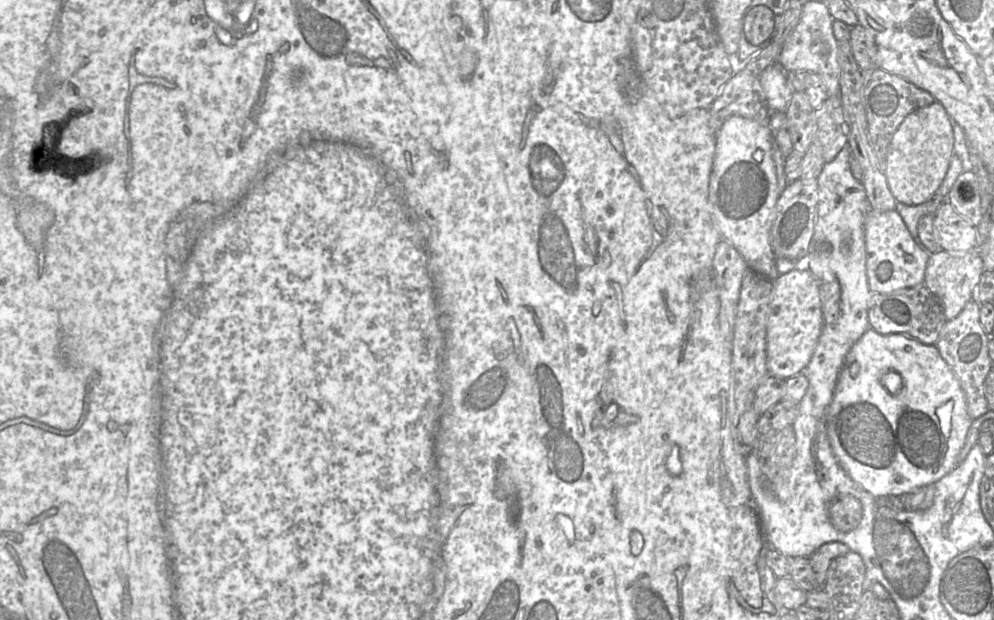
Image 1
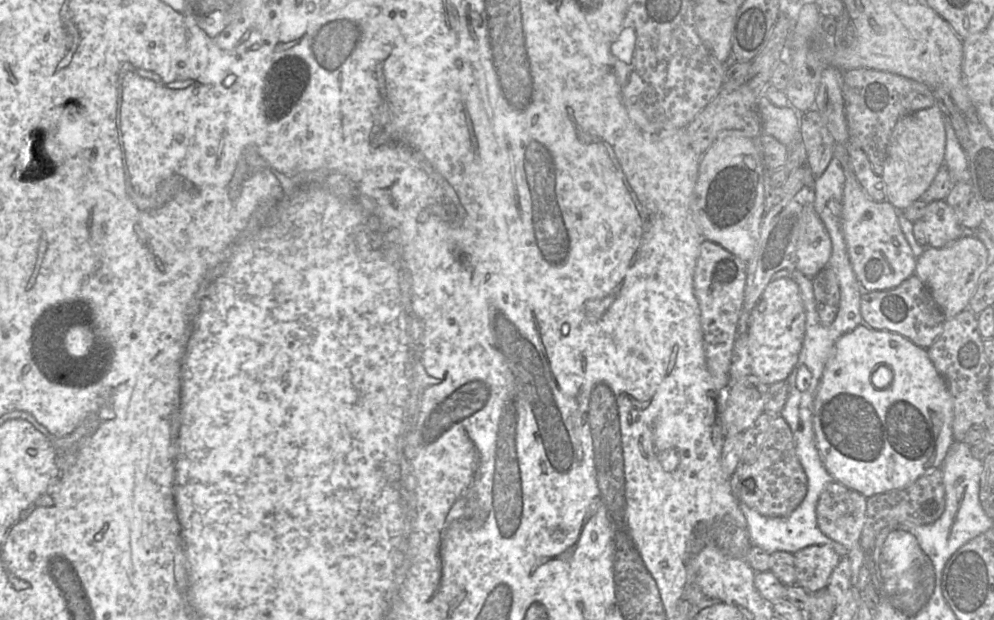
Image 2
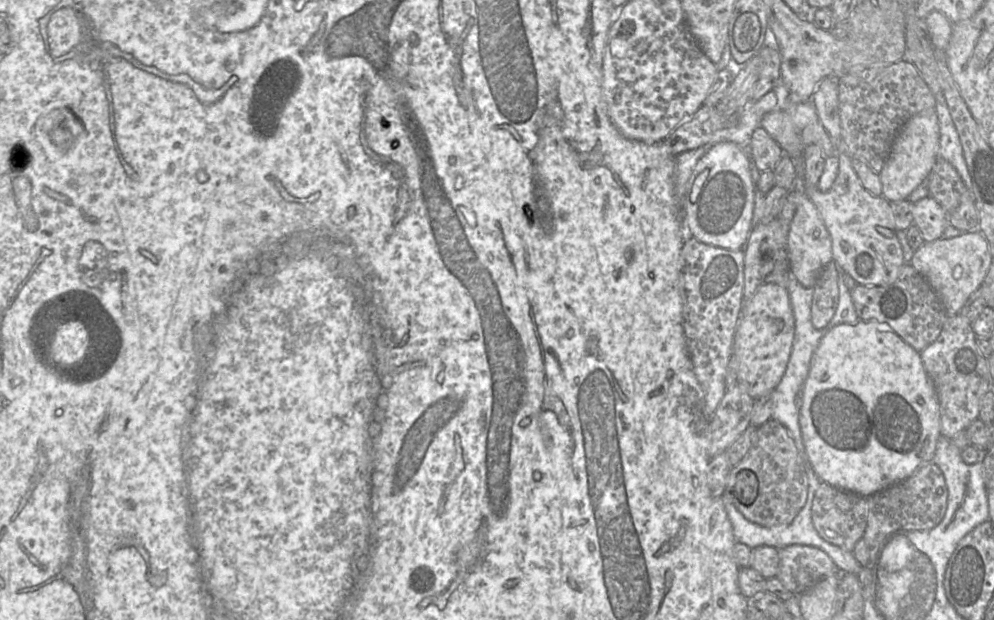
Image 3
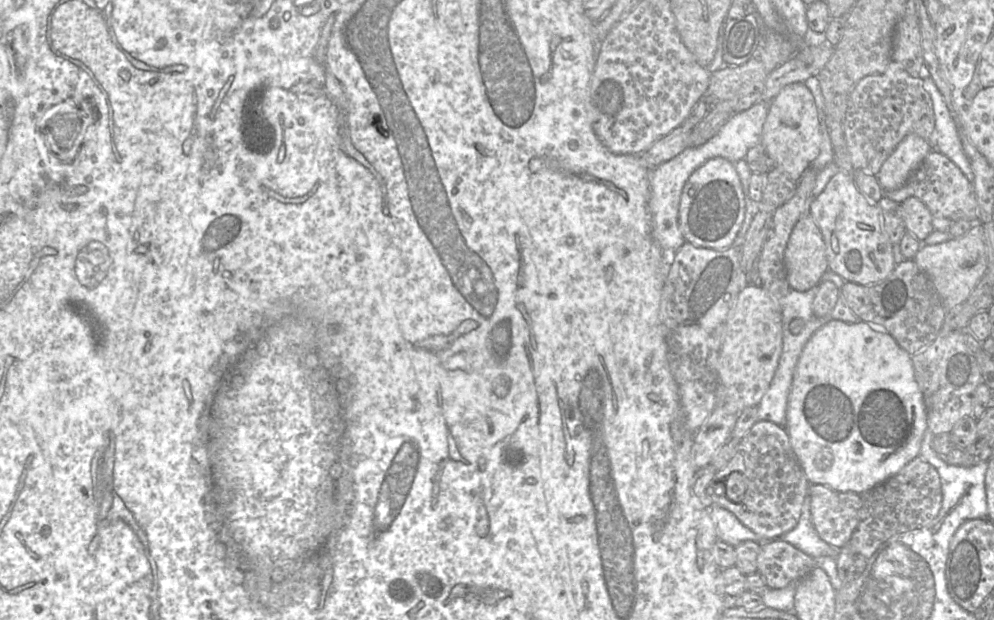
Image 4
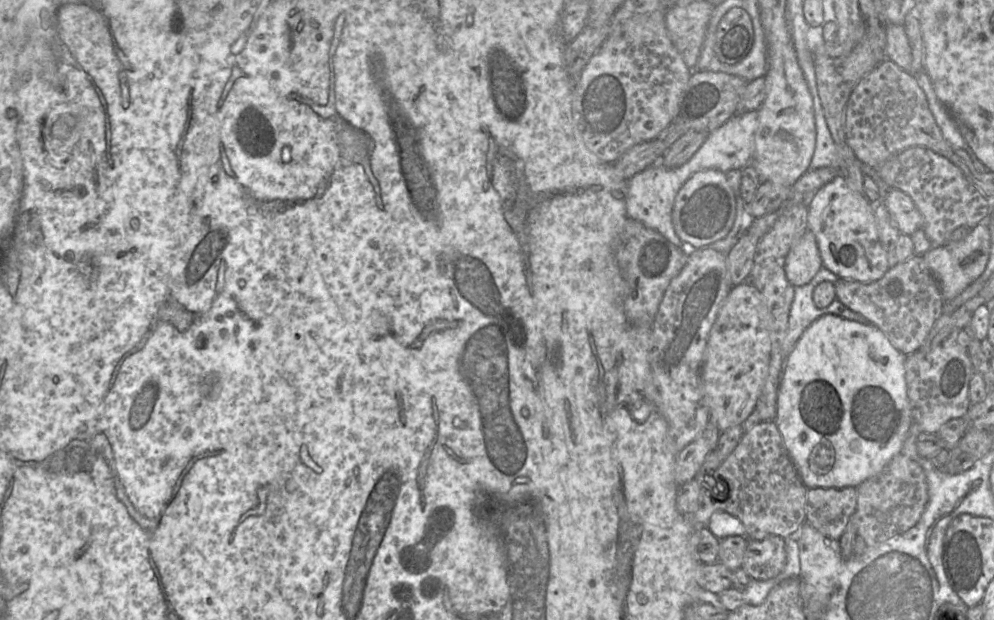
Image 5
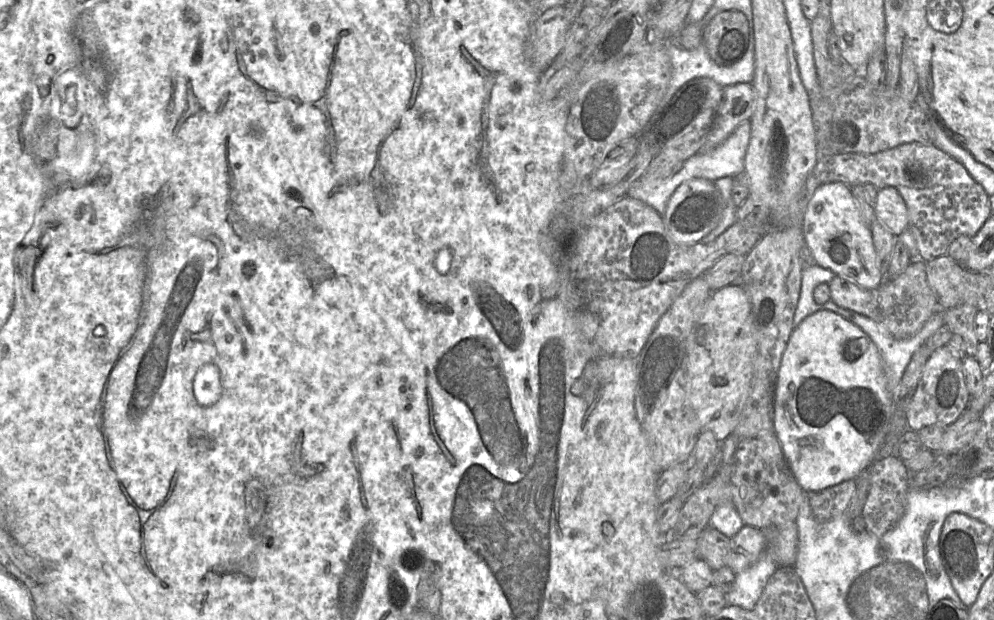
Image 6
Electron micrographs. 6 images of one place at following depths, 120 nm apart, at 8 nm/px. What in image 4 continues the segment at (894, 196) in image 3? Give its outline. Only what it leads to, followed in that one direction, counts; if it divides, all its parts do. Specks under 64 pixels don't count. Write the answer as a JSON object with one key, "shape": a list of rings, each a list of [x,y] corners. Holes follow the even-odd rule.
{"shape":[[[916,134],[904,137],[876,174],[882,190],[888,192],[904,186],[932,149],[929,141]]]}

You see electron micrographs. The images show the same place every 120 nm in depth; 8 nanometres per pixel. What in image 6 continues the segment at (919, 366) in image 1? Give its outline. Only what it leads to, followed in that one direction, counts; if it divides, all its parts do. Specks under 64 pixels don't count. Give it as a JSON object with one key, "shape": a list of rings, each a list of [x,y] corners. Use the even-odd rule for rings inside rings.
{"shape":[[[820,310],[806,317],[793,329],[783,353],[776,379],[774,432],[792,473],[806,493],[822,491],[844,481],[856,479],[865,469],[870,467],[874,462],[876,452],[884,441],[892,413],[893,396],[888,391],[885,383],[879,351],[869,335],[861,328],[832,311]]]}

